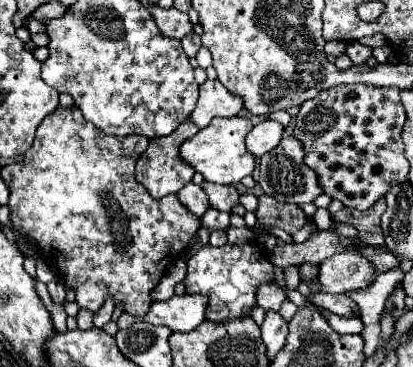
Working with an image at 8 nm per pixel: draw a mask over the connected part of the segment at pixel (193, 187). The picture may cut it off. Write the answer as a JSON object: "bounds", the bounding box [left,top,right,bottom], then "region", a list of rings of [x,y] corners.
{"bounds":[177,182,209,218],"region":[[[189,182],[177,196],[179,196],[179,202],[181,202],[191,214],[195,214],[197,218],[201,218],[201,216],[207,212],[207,208],[209,208],[209,202],[207,202],[205,192],[203,192],[197,184],[193,184],[193,182]]]}

